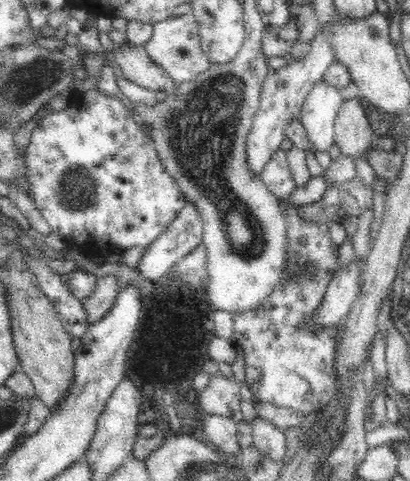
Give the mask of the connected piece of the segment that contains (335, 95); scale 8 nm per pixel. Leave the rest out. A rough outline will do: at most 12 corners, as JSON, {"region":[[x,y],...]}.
{"region":[[320,79],[300,119],[313,153],[334,144],[340,91]]}

